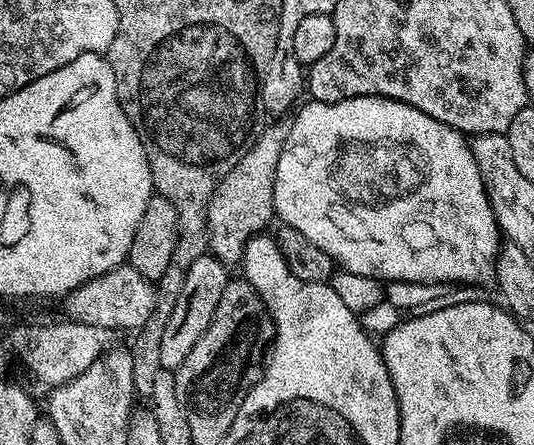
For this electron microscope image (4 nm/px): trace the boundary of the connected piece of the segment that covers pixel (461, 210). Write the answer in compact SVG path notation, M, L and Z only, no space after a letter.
M386 97L349 98L336 103L310 100L308 104L305 106L302 104L296 110L297 118L292 118L287 143L283 143L283 151L279 155L279 167L275 171L273 207L276 216L282 217L280 220L284 224L295 227L295 231L299 231L302 235L307 235L307 239L311 239L315 247L327 251L331 260L344 272L369 276L373 280L384 283L410 281L432 285L440 283L447 286L485 285L496 278L497 252L501 250L503 234L501 228L497 226L485 184L479 175L479 167L475 163L475 155L466 134L447 127L447 123L439 123L439 119L431 119L431 115L423 115L423 111L407 103Z

